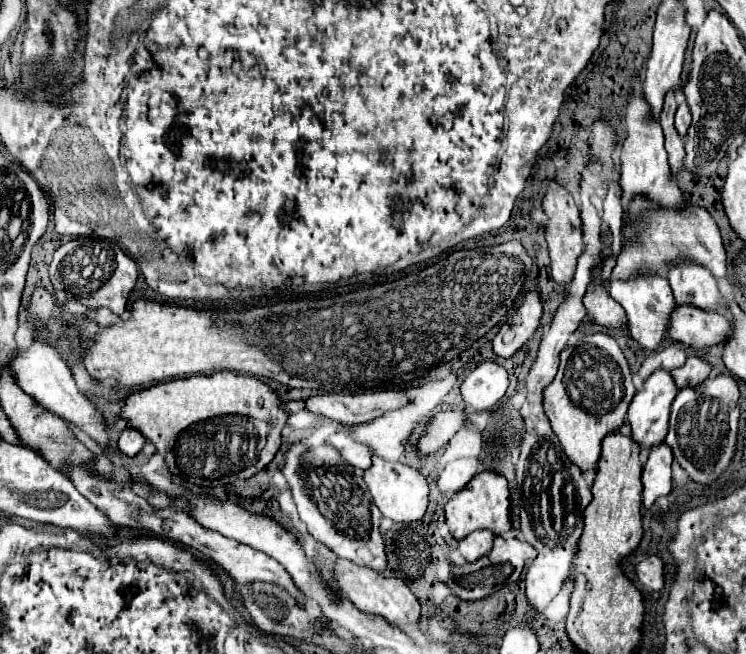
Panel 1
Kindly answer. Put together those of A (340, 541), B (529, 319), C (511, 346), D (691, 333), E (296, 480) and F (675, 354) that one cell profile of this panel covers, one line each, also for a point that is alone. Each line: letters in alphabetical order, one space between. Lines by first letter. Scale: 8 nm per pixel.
A E
B C
D
F

